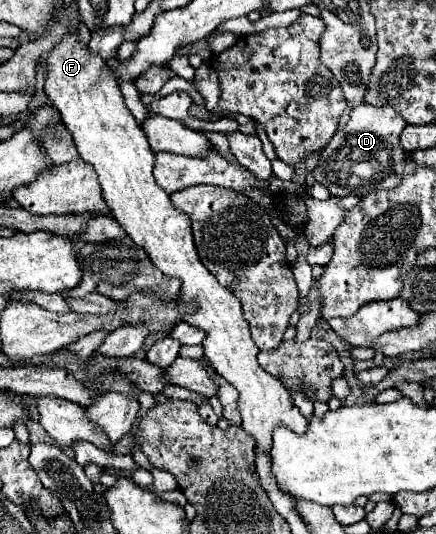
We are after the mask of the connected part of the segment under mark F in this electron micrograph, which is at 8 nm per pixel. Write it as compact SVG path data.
M69 32L39 62L47 66L43 86L45 94L61 112L65 126L73 132L79 156L99 174L103 198L111 214L165 276L181 280L179 300L197 306L193 314L183 314L183 320L207 332L201 342L205 356L217 374L237 388L239 412L243 420L241 426L255 438L263 452L269 450L271 432L275 426L289 426L293 432L303 434L307 430L307 420L291 402L289 390L285 390L283 382L265 372L257 362L259 350L251 340L249 322L243 316L241 302L201 264L193 244L191 220L183 212L177 212L177 208L171 206L169 194L157 186L153 178L155 154L149 148L145 132L127 110L117 80L105 60L83 46L75 32Z

